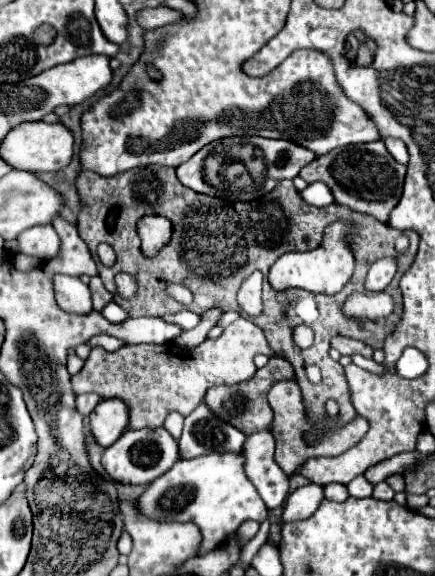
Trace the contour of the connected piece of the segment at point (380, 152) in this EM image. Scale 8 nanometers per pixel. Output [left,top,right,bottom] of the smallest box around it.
[300,141,406,223]

